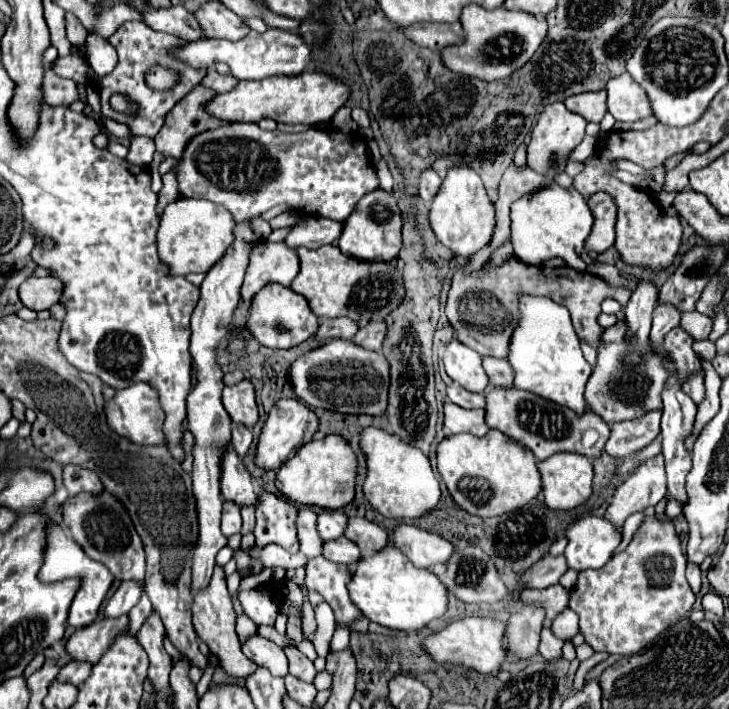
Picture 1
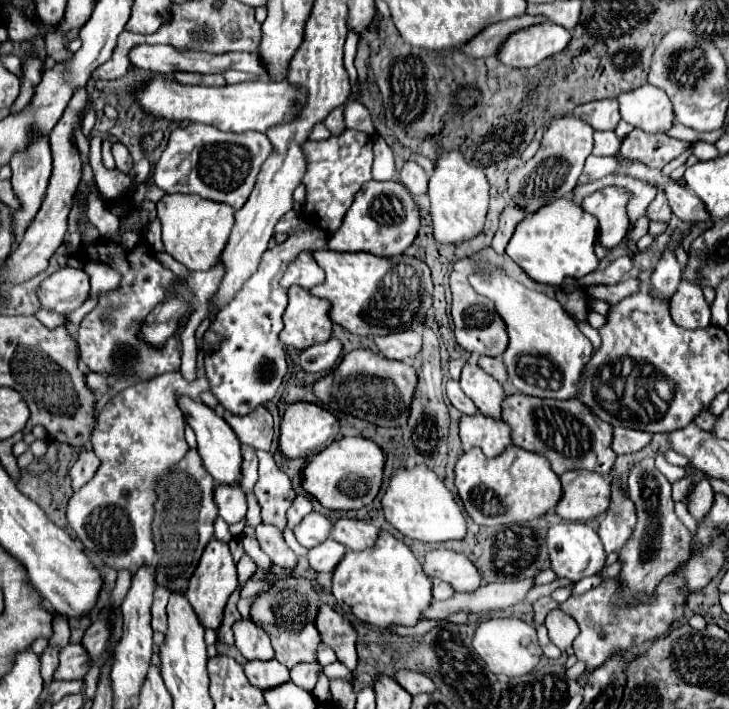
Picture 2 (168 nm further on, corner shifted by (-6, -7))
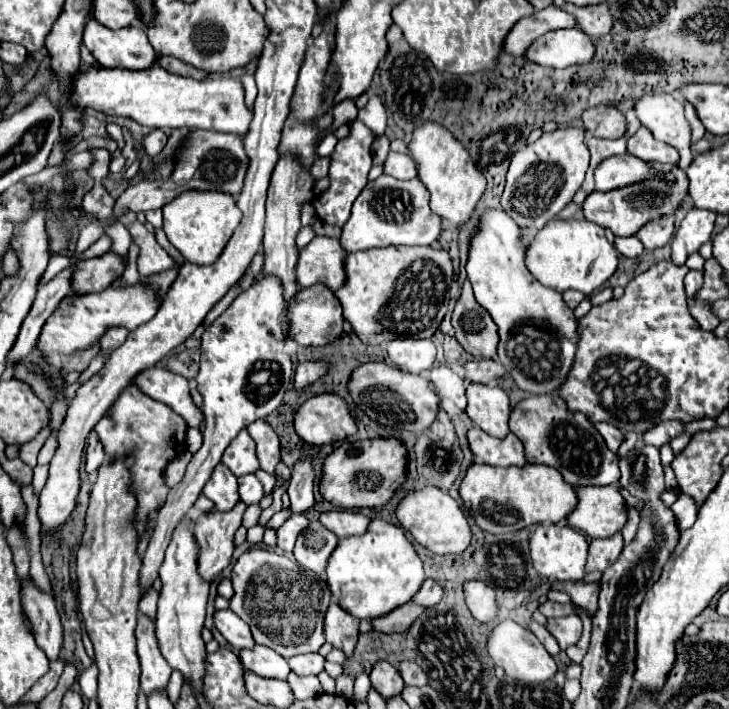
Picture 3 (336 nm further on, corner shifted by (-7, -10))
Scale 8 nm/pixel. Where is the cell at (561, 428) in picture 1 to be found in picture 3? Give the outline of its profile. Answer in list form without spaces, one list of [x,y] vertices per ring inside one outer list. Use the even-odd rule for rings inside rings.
[[[556,394],[530,396],[518,402],[510,414],[510,432],[524,444],[528,462],[556,468],[572,486],[608,486],[620,478],[618,458],[608,450],[594,424],[582,412],[568,410],[566,402]]]

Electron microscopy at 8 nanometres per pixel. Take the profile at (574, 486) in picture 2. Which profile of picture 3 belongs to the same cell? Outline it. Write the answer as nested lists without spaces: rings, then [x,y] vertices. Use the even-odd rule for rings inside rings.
[[[578,486],[578,506],[572,510],[572,514],[566,518],[568,524],[576,530],[582,530],[590,538],[608,538],[614,532],[622,530],[626,524],[626,500],[616,490],[616,486]]]

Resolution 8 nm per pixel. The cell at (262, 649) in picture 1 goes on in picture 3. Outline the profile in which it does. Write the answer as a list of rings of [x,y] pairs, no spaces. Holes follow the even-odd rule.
[[[216,610],[214,612],[214,624],[220,630],[220,634],[236,648],[236,650],[250,650],[254,648],[254,638],[250,632],[250,626],[238,618],[232,610]]]

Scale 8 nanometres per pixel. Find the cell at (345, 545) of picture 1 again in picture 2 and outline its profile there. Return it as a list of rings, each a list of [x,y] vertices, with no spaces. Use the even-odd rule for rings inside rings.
[[[325,539],[325,543],[319,543],[317,547],[309,549],[307,561],[309,561],[311,569],[331,573],[345,553],[347,553],[347,549],[341,543],[333,541],[333,539]]]

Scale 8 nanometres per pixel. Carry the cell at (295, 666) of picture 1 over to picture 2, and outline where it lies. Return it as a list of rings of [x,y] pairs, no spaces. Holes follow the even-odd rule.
[[[289,575],[269,577],[271,589],[259,591],[251,603],[251,621],[261,625],[261,629],[271,637],[275,659],[289,669],[297,663],[317,659],[317,649],[321,645],[321,635],[315,627],[315,617],[319,611],[319,591],[311,579]]]

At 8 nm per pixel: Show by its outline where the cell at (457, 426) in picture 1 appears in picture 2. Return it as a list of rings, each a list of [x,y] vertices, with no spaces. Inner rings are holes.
[[[481,413],[473,417],[461,417],[459,437],[463,443],[463,451],[473,447],[481,447],[481,451],[493,459],[501,455],[511,445],[511,429],[505,421],[493,421]]]

